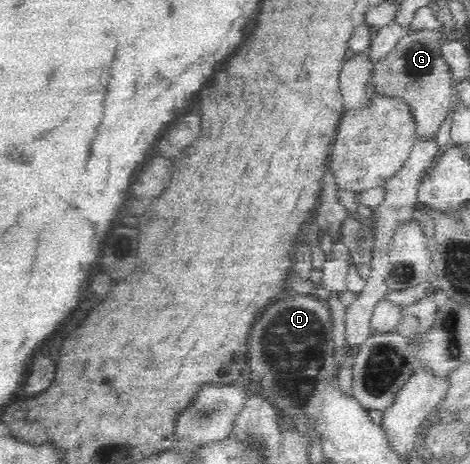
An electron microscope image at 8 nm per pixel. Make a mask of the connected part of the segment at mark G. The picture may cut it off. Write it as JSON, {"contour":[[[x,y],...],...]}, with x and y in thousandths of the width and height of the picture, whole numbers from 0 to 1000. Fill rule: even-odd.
{"contour":[[[923,65],[862,71],[843,99],[791,147],[787,179],[802,203],[853,207],[872,228],[887,272],[887,302],[898,293],[928,293],[949,259],[966,213],[966,166],[957,140],[940,121],[949,78]]]}

